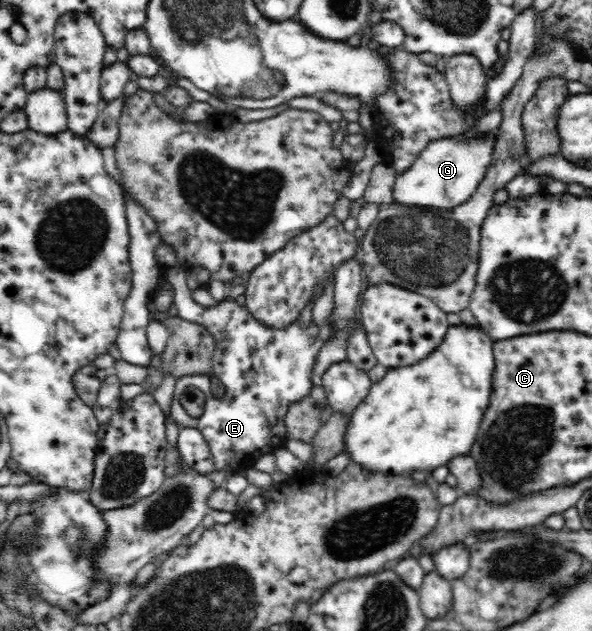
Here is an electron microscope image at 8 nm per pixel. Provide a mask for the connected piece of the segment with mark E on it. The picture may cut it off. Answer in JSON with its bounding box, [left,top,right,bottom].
[165,265,331,473]

